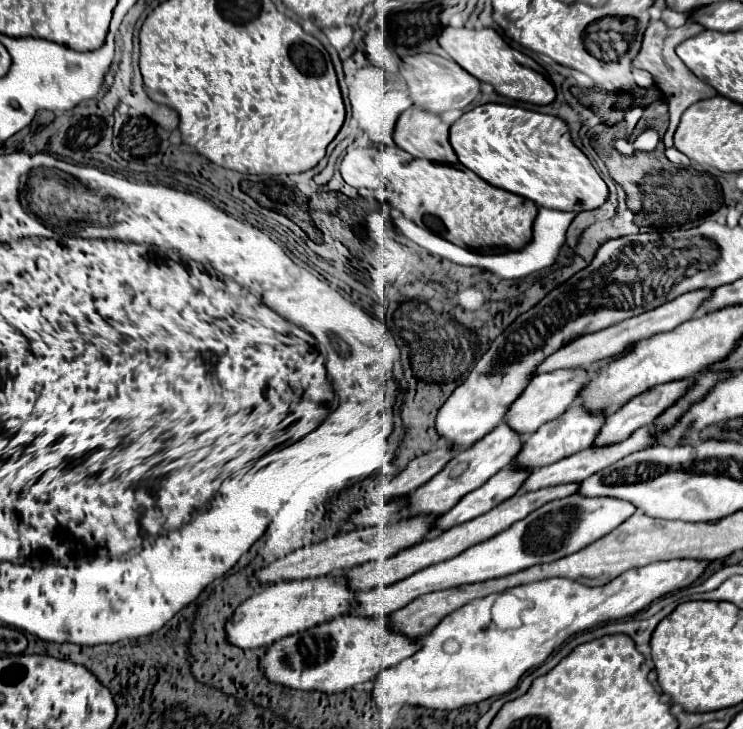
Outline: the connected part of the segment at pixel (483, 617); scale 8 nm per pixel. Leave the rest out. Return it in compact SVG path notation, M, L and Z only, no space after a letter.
M681 558L671 562L655 562L639 570L627 570L627 574L621 574L605 586L585 586L567 578L549 578L543 582L523 584L511 592L529 600L531 608L521 614L523 626L515 630L501 630L493 622L491 606L497 598L495 594L477 598L475 602L459 608L455 614L449 614L427 638L419 638L419 652L397 666L383 670L383 674L375 678L373 698L379 706L415 704L433 710L455 710L477 704L491 696L505 694L527 670L541 666L545 658L571 634L579 634L611 620L635 616L653 600L673 590L687 588L699 580L707 566L709 562L705 560Z

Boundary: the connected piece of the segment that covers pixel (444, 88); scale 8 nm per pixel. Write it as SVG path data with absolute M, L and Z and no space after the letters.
M415 54L403 58L401 76L405 78L413 106L427 110L431 114L443 114L447 110L463 110L479 94L481 88L481 82L471 74L467 74L457 62L453 62L451 58L441 58L437 54Z

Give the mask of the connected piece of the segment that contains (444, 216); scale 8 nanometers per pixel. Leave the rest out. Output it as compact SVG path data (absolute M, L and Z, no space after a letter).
M415 160L407 166L407 170L411 172L411 186L415 186L415 194L421 194L421 202L427 206L427 218L441 220L445 228L443 238L449 242L465 248L507 246L511 250L521 250L527 242L531 242L533 222L537 216L537 206L533 201L495 188L467 168Z

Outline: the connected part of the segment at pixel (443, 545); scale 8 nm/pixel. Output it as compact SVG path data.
M569 482L569 484L557 484L557 486L547 486L547 488L539 488L535 492L517 492L515 496L503 500L499 506L495 506L493 510L489 510L487 514L483 516L477 516L469 522L463 522L459 526L453 526L437 536L431 536L427 538L425 542L421 544L415 544L413 548L407 548L403 552L399 552L397 556L391 556L391 558L383 558L383 560L375 560L375 562L367 562L363 566L357 566L353 570L347 572L347 578L349 578L349 584L355 588L355 590L371 590L375 586L389 586L389 584L395 584L399 580L405 580L409 578L411 574L431 566L431 564L437 564L437 562L443 562L443 560L449 560L457 554L461 554L463 550L467 550L469 546L473 544L479 544L495 534L499 534L501 530L509 528L511 524L527 518L533 510L541 508L543 504L551 502L551 500L557 500L557 498L565 498L565 496L571 496L579 490L579 482Z

